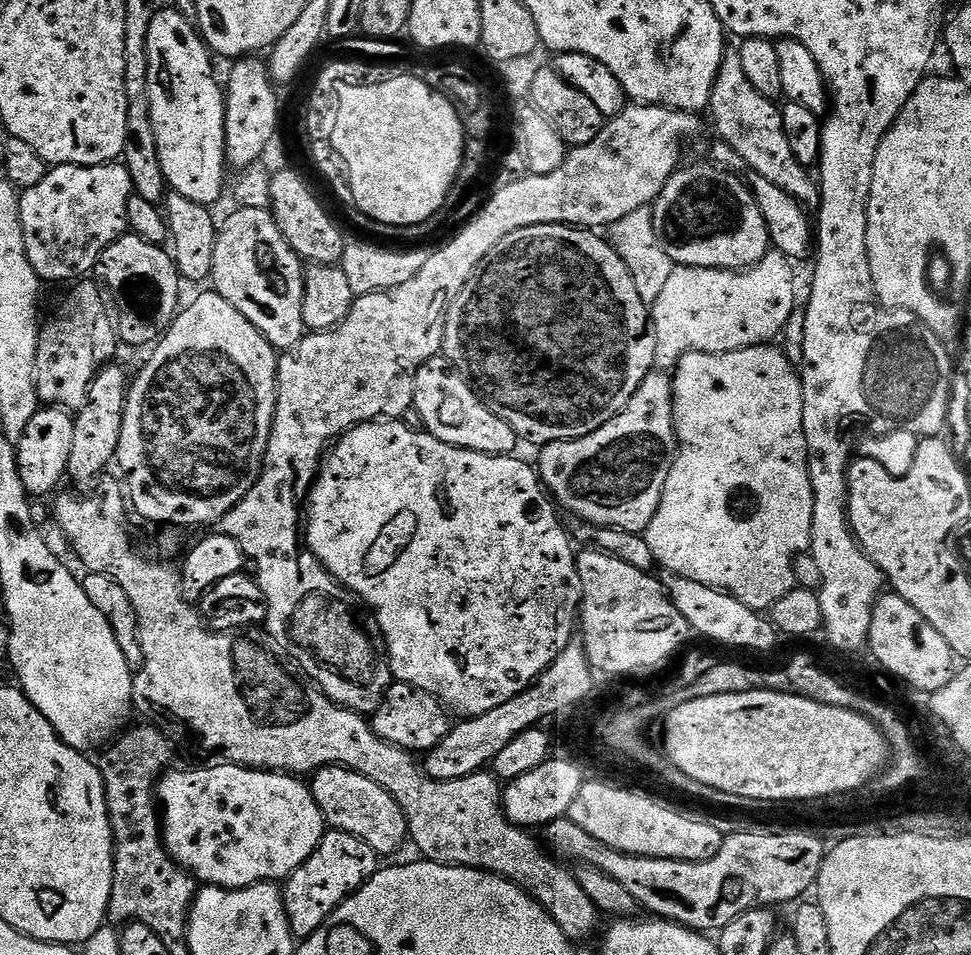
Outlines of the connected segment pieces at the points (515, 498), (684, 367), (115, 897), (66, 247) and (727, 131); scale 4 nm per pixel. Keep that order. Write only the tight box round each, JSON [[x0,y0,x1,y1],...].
[[306,418,584,717],[644,343,814,613],[102,728,198,936],[20,162,134,282],[710,54,806,185]]

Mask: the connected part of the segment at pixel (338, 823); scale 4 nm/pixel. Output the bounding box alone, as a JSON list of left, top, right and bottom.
[310,766,410,856]

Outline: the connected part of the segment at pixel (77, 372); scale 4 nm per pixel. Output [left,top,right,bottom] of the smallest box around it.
[36,282,122,410]

